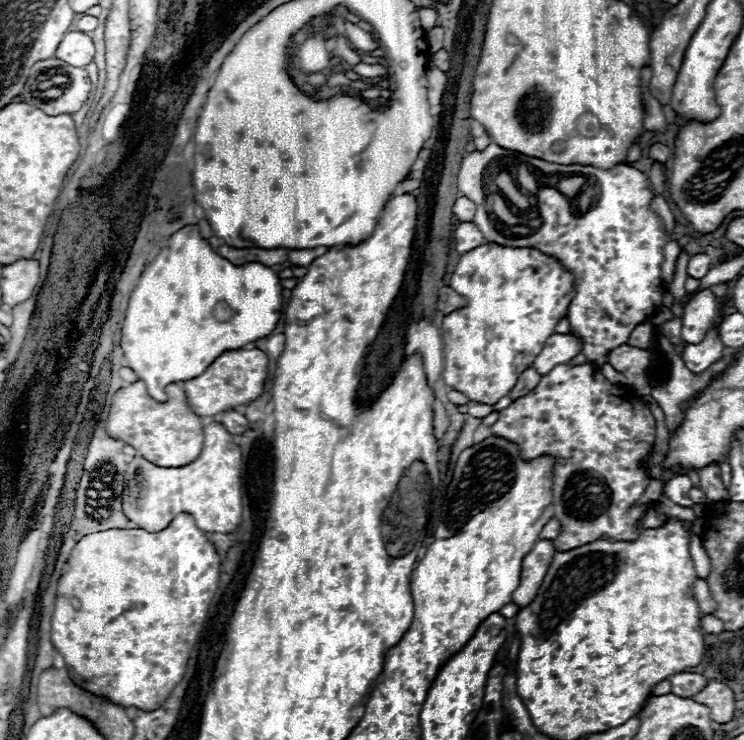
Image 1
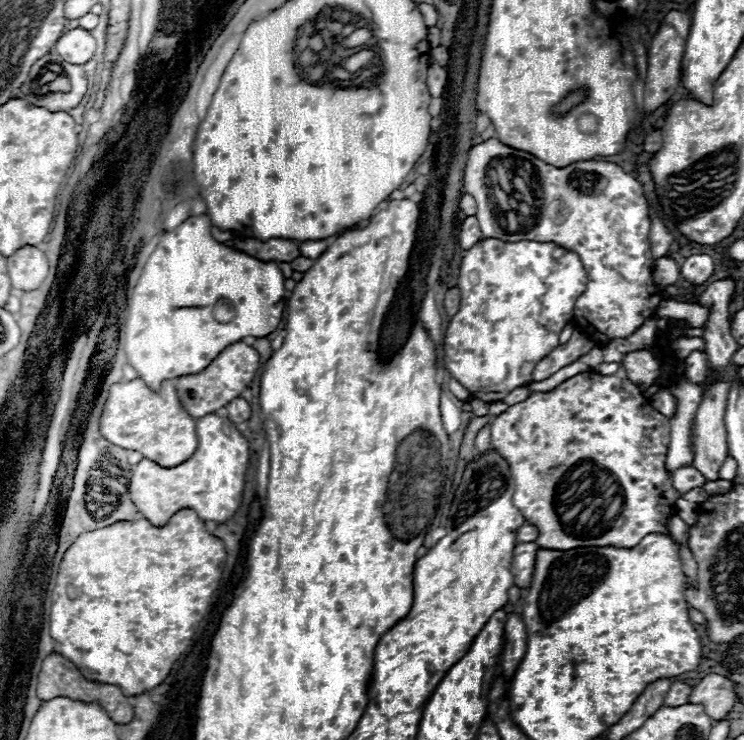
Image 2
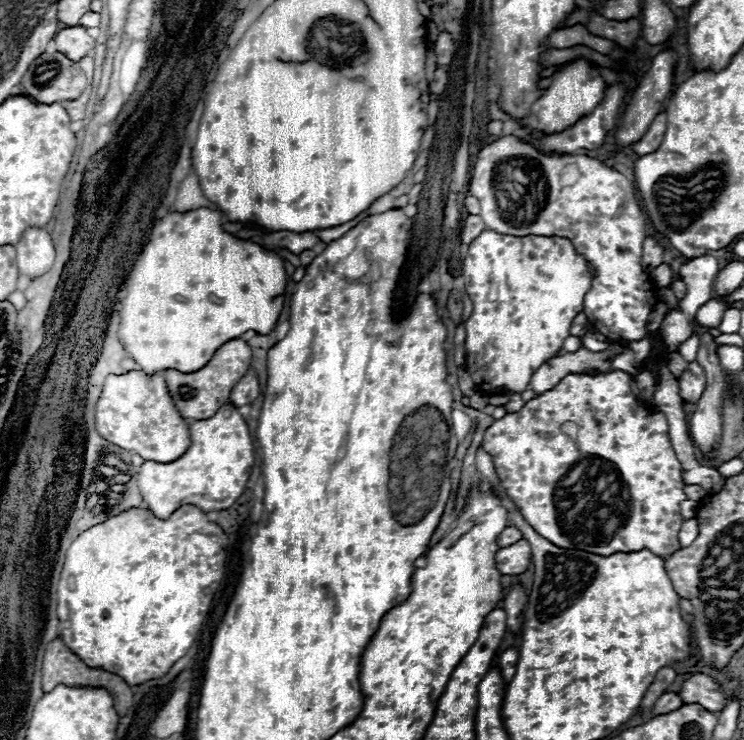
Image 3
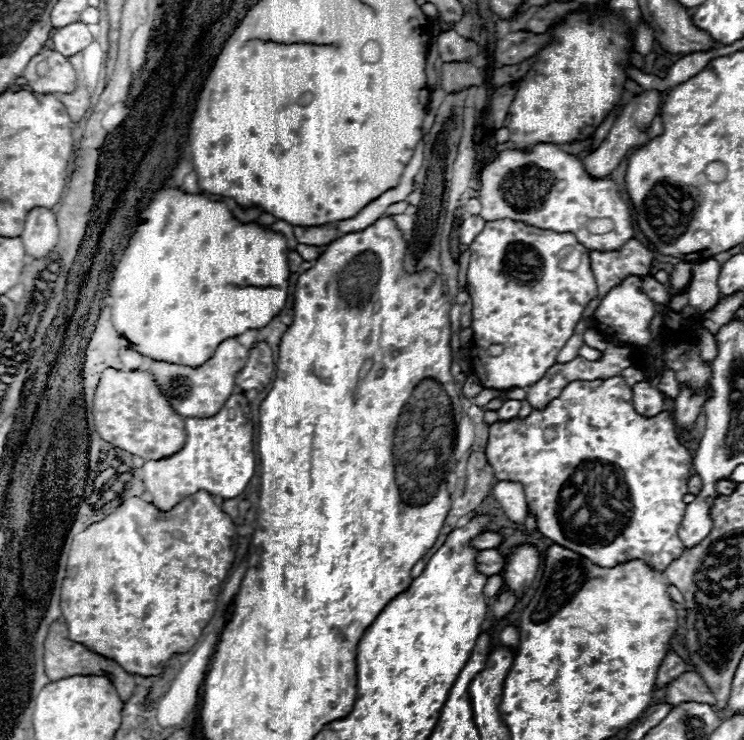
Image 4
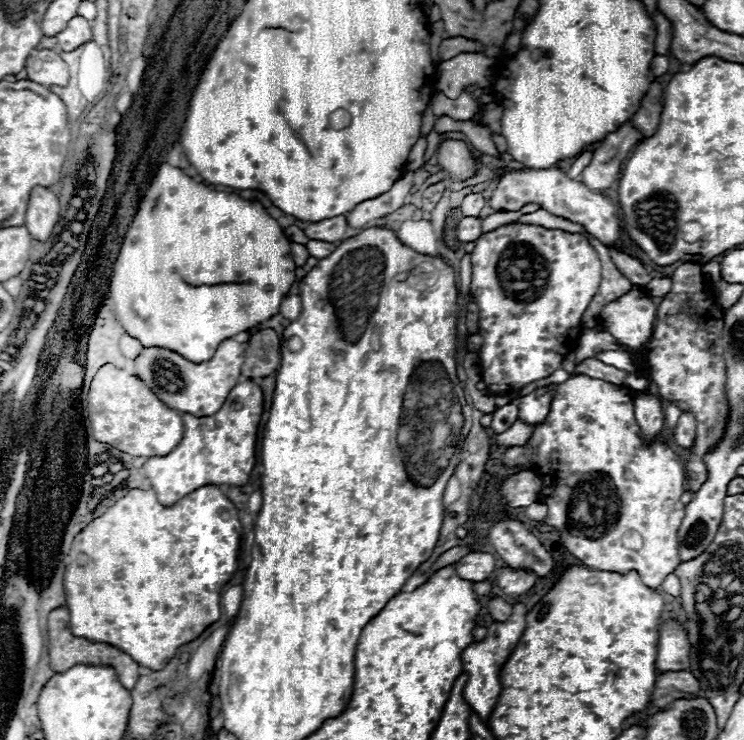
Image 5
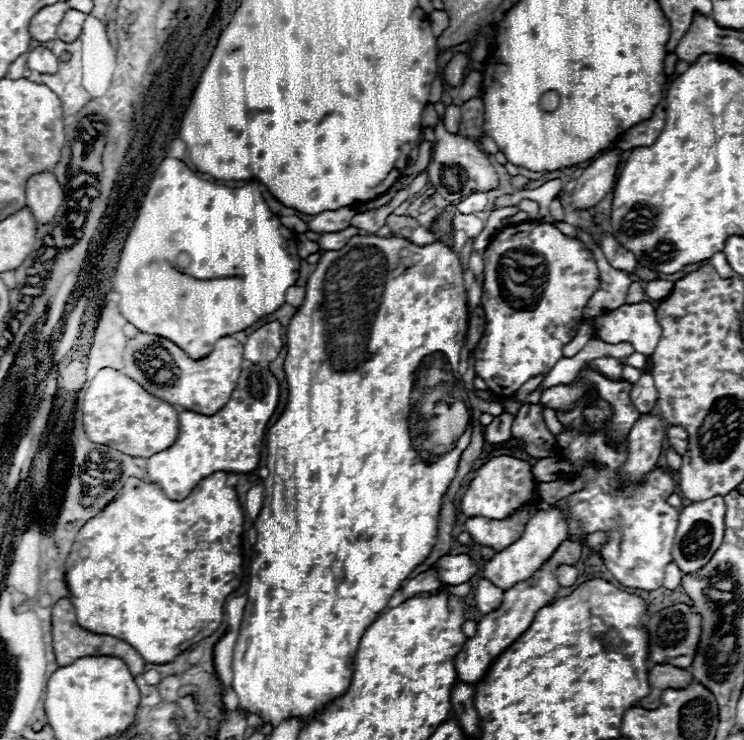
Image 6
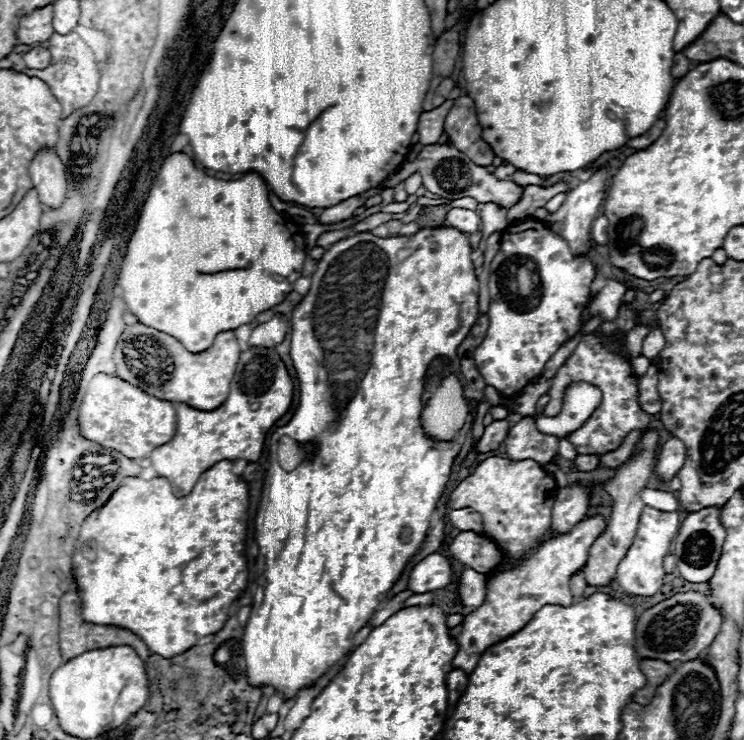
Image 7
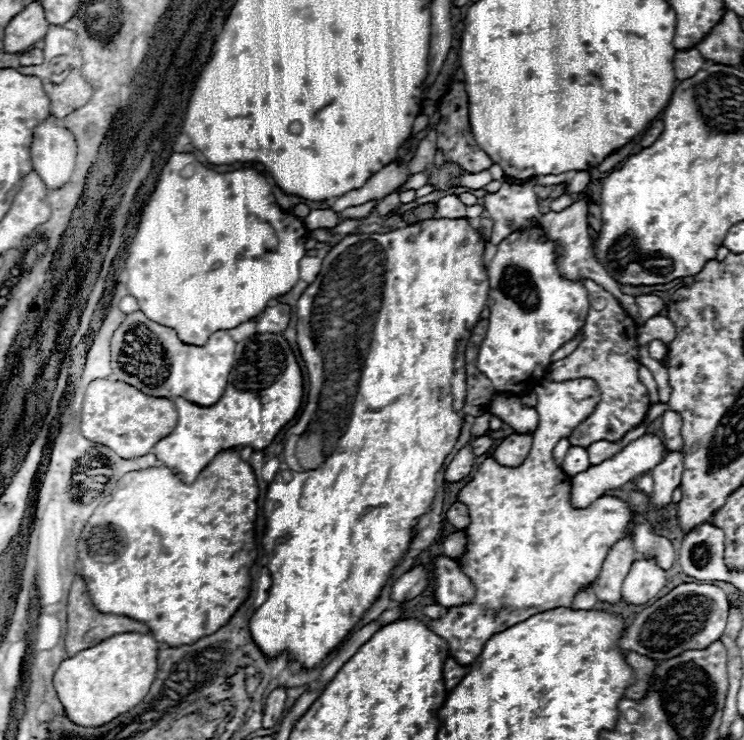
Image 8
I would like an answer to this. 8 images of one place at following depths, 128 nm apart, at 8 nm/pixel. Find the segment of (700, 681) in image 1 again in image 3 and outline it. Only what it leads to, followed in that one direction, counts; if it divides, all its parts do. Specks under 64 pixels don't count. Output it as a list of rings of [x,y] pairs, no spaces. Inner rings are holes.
[[[666,692],[666,694],[662,694],[662,696],[658,698],[658,702],[654,704],[650,716],[658,716],[658,714],[666,714],[666,712],[678,710],[682,704],[684,704],[684,702],[680,700],[678,694],[674,694],[674,692]]]

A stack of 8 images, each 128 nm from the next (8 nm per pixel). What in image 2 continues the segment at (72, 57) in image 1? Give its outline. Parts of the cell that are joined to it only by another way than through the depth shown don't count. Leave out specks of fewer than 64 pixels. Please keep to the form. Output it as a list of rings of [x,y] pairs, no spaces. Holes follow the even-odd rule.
[[[74,28],[58,38],[54,52],[70,64],[86,64],[96,52],[96,40],[88,30]]]

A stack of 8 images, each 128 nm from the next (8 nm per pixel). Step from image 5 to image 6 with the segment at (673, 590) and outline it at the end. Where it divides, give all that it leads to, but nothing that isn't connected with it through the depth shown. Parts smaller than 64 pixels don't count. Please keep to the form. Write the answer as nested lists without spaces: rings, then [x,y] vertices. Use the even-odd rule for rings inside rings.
[[[670,562],[666,566],[666,572],[664,572],[664,586],[670,588],[670,590],[674,590],[674,588],[678,588],[680,578],[682,578],[682,570],[674,562]]]

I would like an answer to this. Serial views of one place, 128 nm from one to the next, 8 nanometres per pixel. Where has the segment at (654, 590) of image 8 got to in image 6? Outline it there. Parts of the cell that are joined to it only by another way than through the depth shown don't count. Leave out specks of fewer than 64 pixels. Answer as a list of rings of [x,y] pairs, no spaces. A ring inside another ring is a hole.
[[[572,430],[556,436],[558,448],[568,460],[582,460],[580,476],[586,480],[586,488],[568,496],[566,512],[570,520],[578,520],[584,536],[596,530],[612,532],[612,540],[604,546],[602,562],[616,576],[616,580],[626,588],[638,590],[656,590],[662,586],[664,568],[672,562],[672,544],[678,528],[678,510],[672,508],[666,500],[674,494],[674,478],[664,468],[650,472],[640,488],[626,488],[624,492],[614,490],[614,478],[618,466],[626,460],[626,442],[614,450],[606,444],[604,432],[598,432],[590,438],[580,436]]]

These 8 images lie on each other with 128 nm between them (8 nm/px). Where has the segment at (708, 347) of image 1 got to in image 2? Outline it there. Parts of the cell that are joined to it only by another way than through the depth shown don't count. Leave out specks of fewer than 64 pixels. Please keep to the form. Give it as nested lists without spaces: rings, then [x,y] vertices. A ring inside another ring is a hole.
[[[692,352],[686,358],[686,378],[692,384],[700,384],[704,380],[706,368],[708,368],[708,358],[704,352]]]

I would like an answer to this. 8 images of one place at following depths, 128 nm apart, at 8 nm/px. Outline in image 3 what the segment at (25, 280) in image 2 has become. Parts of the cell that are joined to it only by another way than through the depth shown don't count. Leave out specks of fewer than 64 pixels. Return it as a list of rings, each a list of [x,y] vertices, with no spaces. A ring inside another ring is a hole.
[[[26,228],[16,244],[16,264],[22,276],[40,276],[50,270],[56,256],[52,236],[46,228]]]

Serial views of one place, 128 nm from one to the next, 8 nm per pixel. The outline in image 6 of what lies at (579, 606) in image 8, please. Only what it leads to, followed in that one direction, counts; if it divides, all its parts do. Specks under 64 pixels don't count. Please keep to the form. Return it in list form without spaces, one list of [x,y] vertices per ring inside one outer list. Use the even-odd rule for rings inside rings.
[[[560,566],[558,568],[558,580],[562,586],[572,586],[578,578],[578,570],[572,566]]]

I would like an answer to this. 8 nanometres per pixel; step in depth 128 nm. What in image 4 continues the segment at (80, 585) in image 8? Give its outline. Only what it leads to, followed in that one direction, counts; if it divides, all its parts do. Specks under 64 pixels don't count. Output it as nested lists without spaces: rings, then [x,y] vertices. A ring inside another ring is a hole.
[[[52,622],[50,628],[48,628],[48,636],[46,636],[46,644],[44,644],[44,670],[46,670],[46,676],[54,682],[54,680],[60,680],[60,678],[66,678],[66,676],[76,676],[76,674],[98,674],[98,676],[108,676],[110,680],[114,680],[114,686],[118,688],[118,694],[122,696],[122,702],[126,702],[132,692],[134,692],[134,686],[136,686],[136,680],[134,680],[134,674],[126,672],[116,660],[112,658],[106,658],[106,656],[100,656],[92,650],[88,650],[86,646],[78,644],[78,642],[72,642],[68,638],[68,626],[64,622]]]

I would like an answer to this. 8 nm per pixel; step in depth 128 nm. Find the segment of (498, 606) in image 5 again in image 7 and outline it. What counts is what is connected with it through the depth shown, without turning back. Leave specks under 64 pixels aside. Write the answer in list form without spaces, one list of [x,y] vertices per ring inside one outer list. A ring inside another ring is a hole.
[[[464,568],[458,580],[458,598],[464,606],[468,608],[478,608],[478,604],[482,604],[486,594],[486,576],[472,570],[472,568]]]

